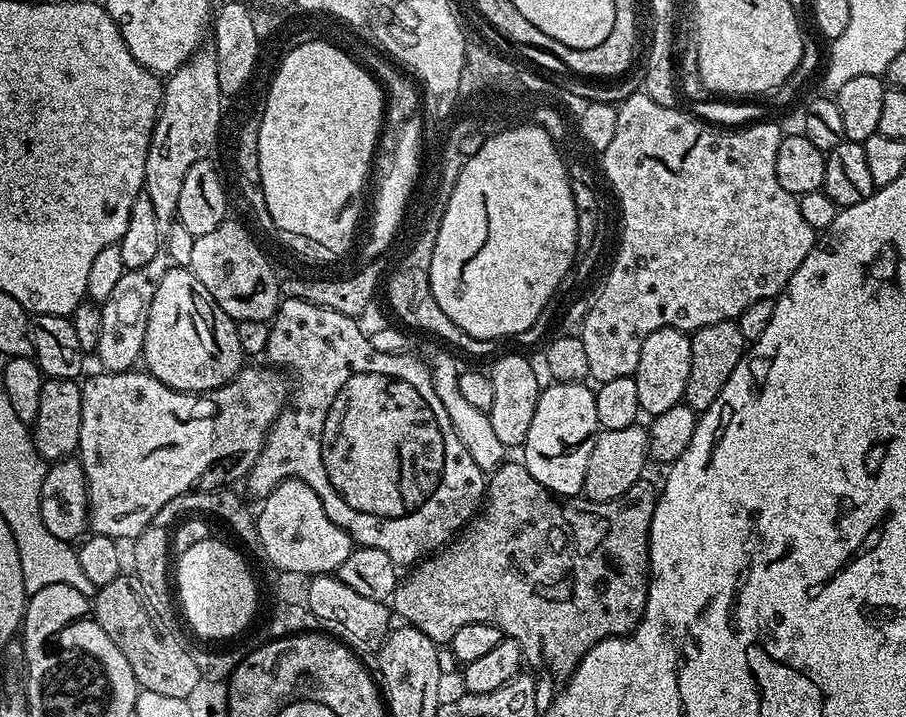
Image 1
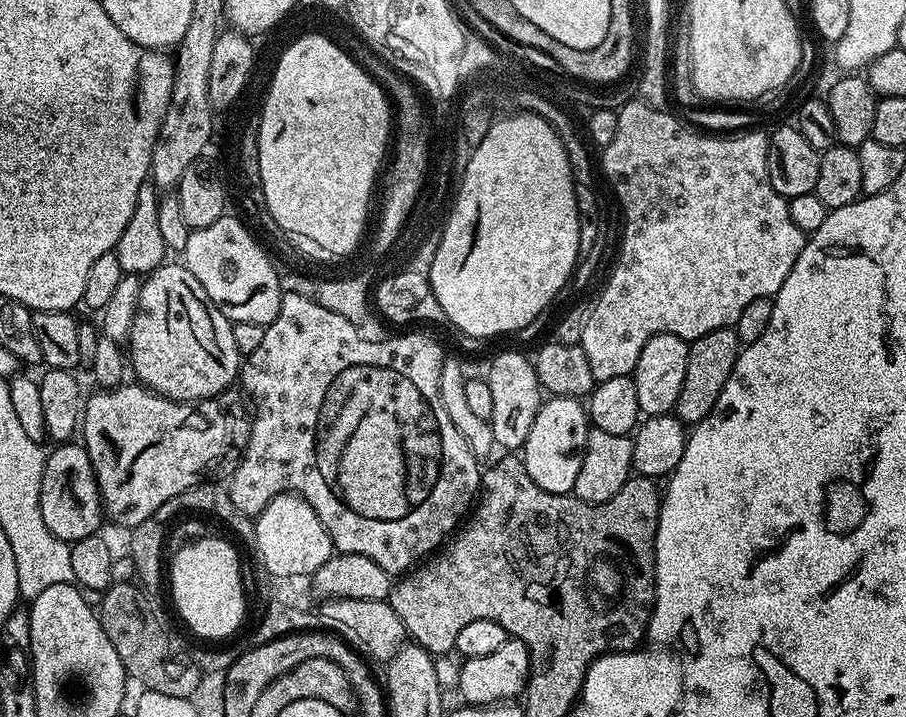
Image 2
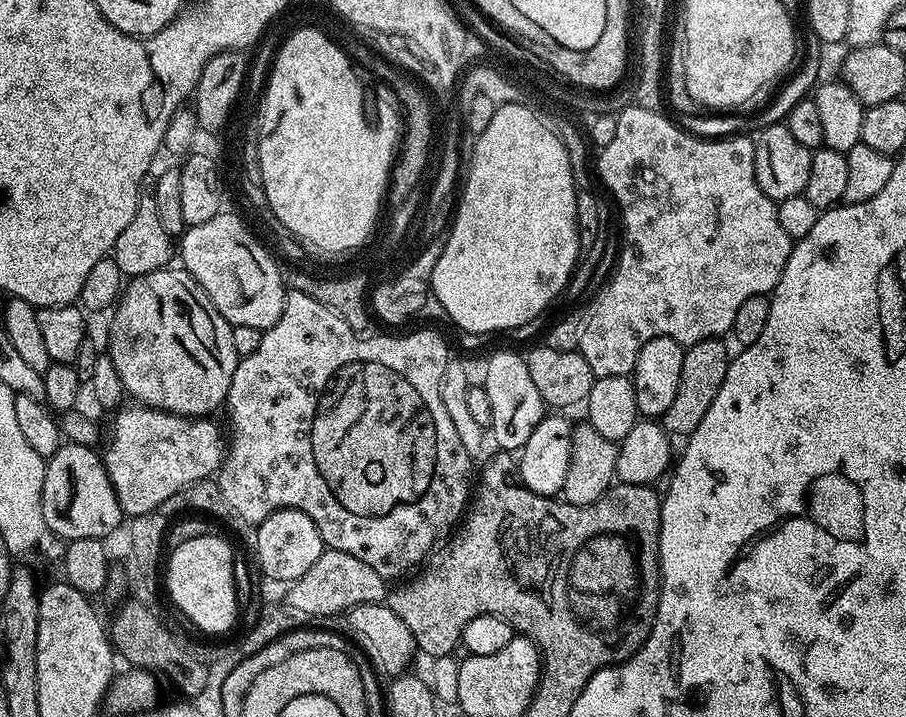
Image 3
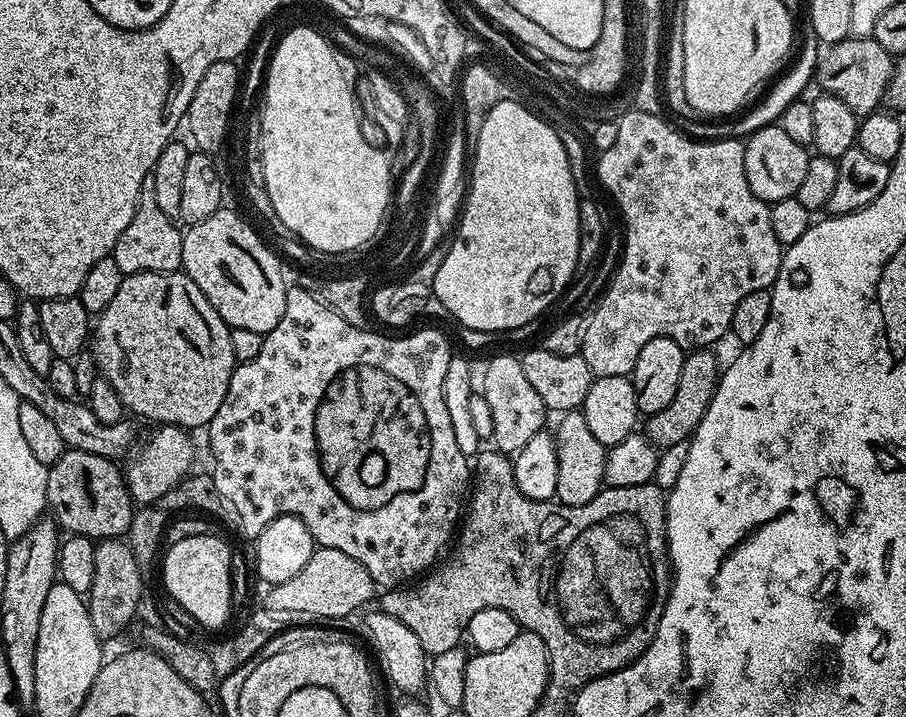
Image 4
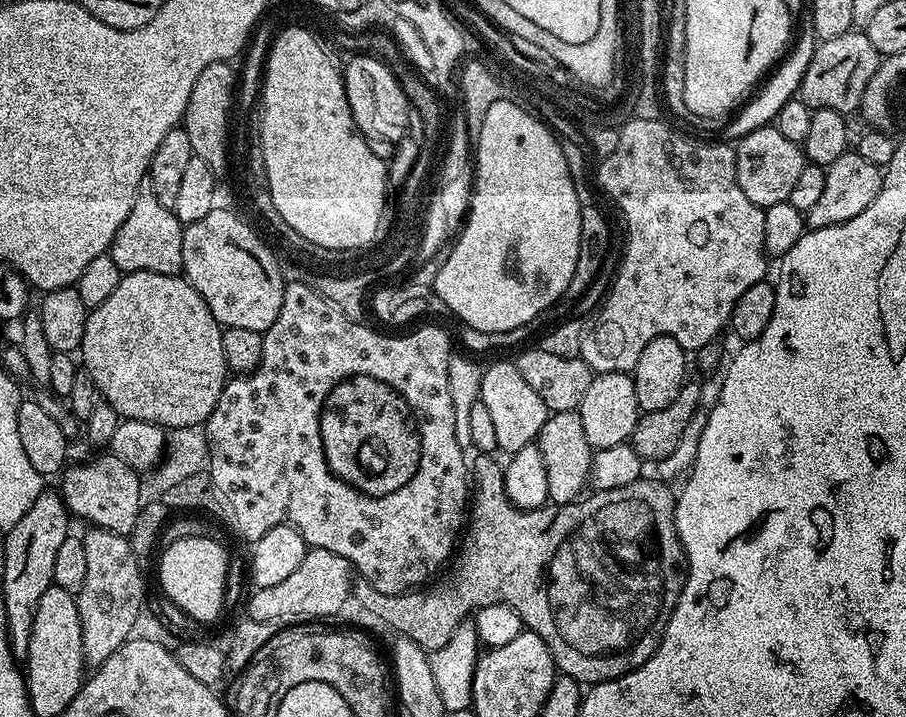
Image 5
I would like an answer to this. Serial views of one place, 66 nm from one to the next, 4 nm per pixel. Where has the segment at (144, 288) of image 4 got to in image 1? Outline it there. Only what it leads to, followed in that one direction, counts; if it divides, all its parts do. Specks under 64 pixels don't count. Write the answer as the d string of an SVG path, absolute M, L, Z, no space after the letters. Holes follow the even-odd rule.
M169 267L167 274L158 282L154 298L150 302L146 336L144 338L144 355L142 364L152 373L158 382L170 386L179 392L209 392L222 386L227 380L236 377L245 363L246 357L238 342L237 321L224 313L214 302L214 298L198 282L198 278L188 268Z

